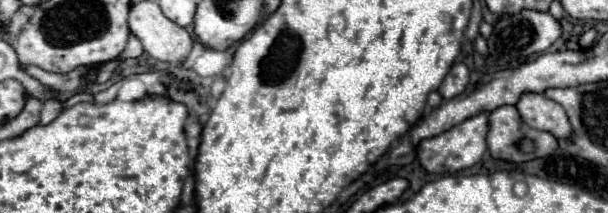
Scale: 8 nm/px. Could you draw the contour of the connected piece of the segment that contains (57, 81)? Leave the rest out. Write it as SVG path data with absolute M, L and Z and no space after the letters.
M28 67L26 69L34 79L38 79L42 85L52 87L52 89L62 89L62 93L76 93L80 83L80 77L86 73L86 69L78 67L66 75L56 75L56 73L46 73L40 67Z

